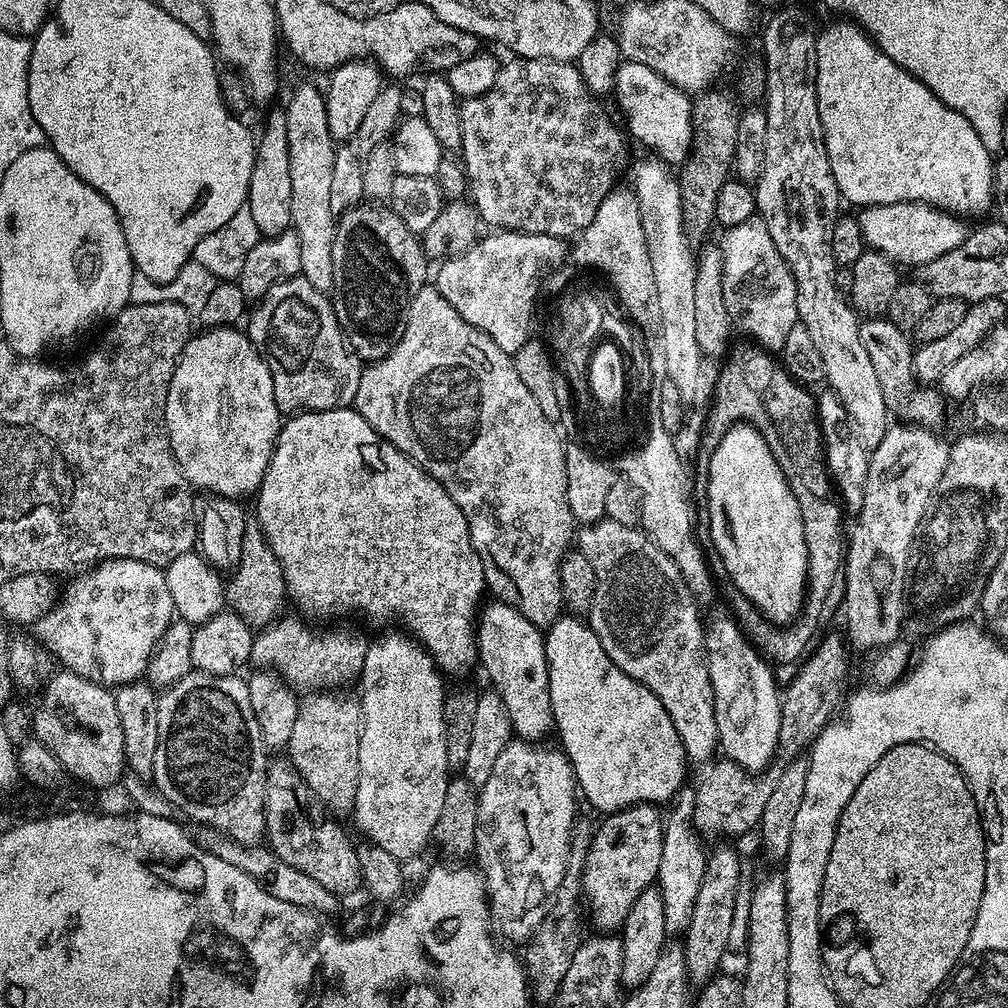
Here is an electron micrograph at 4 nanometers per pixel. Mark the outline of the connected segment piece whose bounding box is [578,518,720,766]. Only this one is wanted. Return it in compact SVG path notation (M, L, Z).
M607 518L598 521L596 524L590 524L579 529L578 551L592 563L592 569L594 570L596 585L592 595L592 606L587 613L586 620L593 634L598 638L598 642L602 642L602 650L606 650L606 654L612 659L614 666L618 666L618 670L622 670L630 678L634 678L642 686L646 686L655 694L658 702L662 702L666 714L670 714L670 720L674 722L674 728L678 730L678 736L682 738L682 744L689 761L693 765L707 765L717 755L715 752L718 752L718 745L720 743L720 731L716 721L716 694L714 689L712 689L712 682L708 673L708 661L704 651L706 624L705 621L700 621L700 616L696 613L697 597L687 589L687 584L684 581L683 574L680 572L680 568L639 527L622 525L621 522L612 521Z

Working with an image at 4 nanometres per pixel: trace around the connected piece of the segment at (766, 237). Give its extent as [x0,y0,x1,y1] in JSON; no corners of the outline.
[719,219,798,349]

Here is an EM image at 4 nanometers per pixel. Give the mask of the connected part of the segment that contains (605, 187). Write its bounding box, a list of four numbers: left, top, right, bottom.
[459,56,627,237]

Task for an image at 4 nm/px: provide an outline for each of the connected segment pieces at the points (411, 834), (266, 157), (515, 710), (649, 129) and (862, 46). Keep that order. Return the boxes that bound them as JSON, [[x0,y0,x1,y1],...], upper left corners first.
[[354,632,450,862],[246,110,292,237],[476,602,554,741],[615,62,694,166],[816,18,994,218]]

